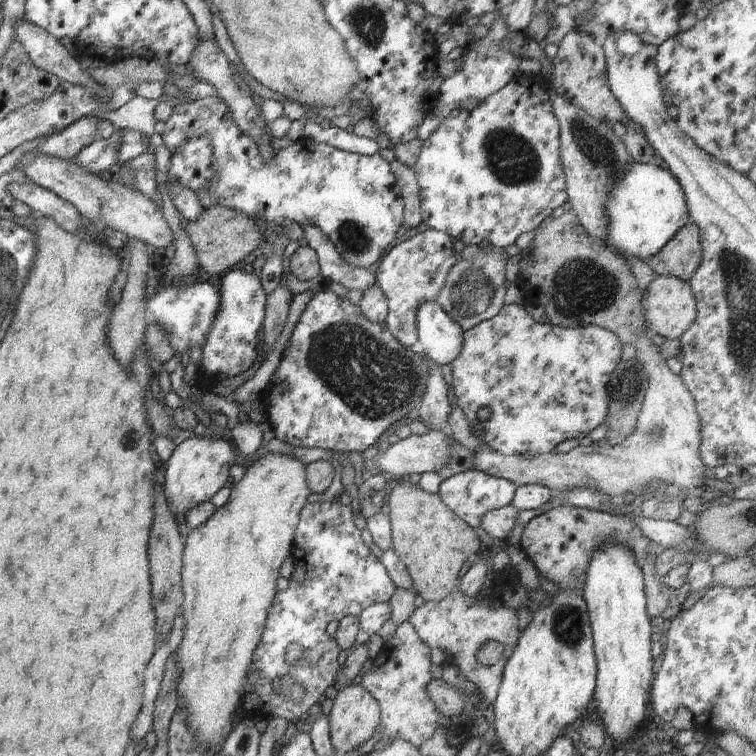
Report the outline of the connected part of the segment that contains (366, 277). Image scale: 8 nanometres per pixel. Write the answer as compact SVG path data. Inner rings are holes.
M306 224L304 237L312 250L316 251L320 272L328 283L342 284L346 290L360 291L362 294L376 284L375 274L366 268L353 266L335 249L330 239L314 224Z

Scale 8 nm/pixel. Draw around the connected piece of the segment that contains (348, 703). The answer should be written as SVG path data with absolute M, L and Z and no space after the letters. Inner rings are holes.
M357 681L346 684L337 692L331 692L326 708L331 745L339 755L353 751L354 748L370 740L379 726L381 710L378 701Z

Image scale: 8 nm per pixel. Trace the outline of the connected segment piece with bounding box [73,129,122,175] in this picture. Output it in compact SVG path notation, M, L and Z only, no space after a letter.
M120 129L107 139L97 138L92 144L78 152L73 161L86 172L100 174L108 170L118 158L118 146L120 146L122 132Z

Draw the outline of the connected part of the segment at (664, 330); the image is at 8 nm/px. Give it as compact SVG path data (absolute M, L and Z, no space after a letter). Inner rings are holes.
M655 276L652 283L640 295L645 323L651 334L659 335L665 341L680 339L695 322L697 304L690 284L674 276Z

